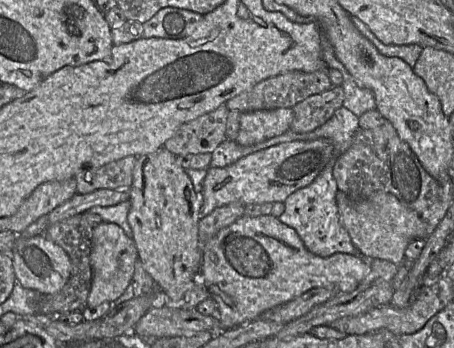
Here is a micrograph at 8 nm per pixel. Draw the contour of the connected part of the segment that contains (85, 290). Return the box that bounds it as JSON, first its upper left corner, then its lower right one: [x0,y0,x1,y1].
[38,214,94,317]

